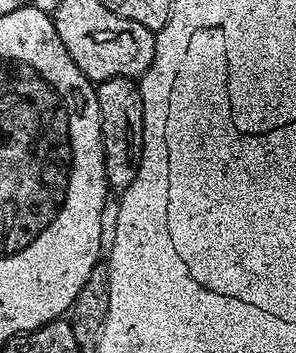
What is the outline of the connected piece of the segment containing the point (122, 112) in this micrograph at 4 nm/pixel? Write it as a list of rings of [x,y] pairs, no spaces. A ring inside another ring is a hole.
[[[112,77],[97,84],[98,104],[100,105],[100,129],[102,130],[102,148],[106,181],[115,192],[126,190],[140,169],[142,150],[144,149],[144,101],[142,88],[135,80],[124,77]]]

